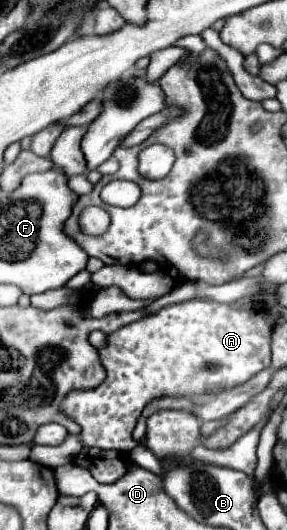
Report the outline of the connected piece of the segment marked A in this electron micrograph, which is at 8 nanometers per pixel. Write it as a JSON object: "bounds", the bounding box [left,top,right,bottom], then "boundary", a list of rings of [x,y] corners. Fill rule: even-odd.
{"bounds":[29,298,271,468],"boundary":[[[195,298],[111,332],[107,344],[99,348],[99,358],[107,370],[105,382],[89,390],[71,390],[59,406],[63,416],[81,426],[81,434],[67,436],[61,446],[33,446],[29,460],[57,468],[69,464],[83,446],[129,452],[137,446],[131,440],[135,422],[153,398],[227,390],[269,368],[271,328],[265,312],[235,310],[231,304]]]}

